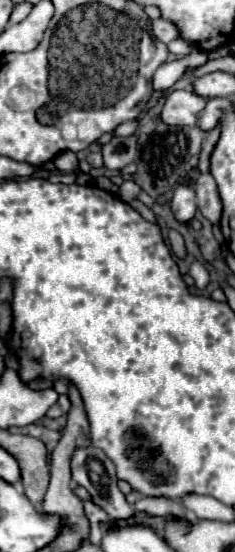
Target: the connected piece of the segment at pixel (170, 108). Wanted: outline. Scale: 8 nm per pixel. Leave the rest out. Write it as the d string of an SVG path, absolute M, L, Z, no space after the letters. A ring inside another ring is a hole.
M173 90L165 98L161 120L169 126L197 126L201 106L205 106L205 98L197 98L191 90Z

